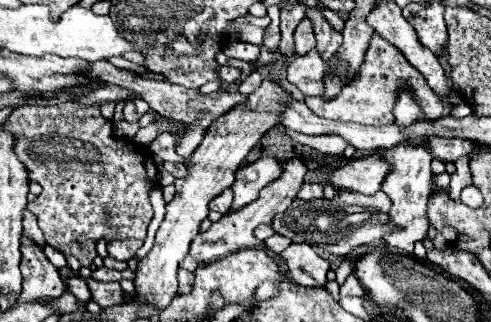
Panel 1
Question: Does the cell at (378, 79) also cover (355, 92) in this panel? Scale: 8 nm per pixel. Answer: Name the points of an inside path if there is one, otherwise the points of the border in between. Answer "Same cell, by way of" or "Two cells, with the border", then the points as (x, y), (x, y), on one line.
Same cell, by way of (370, 94)

